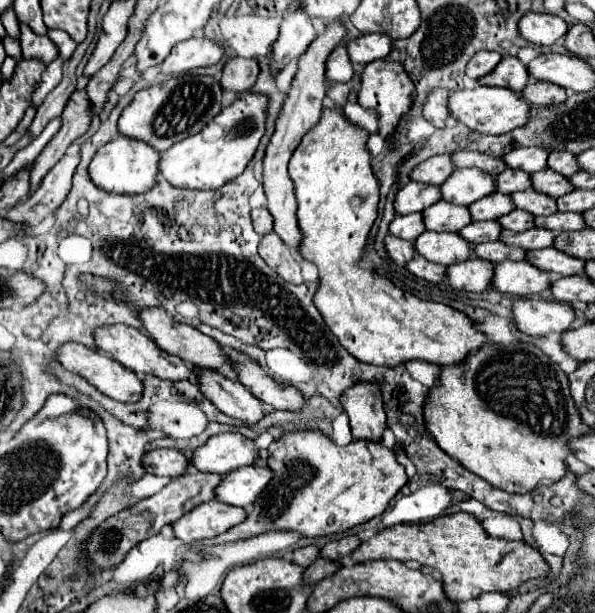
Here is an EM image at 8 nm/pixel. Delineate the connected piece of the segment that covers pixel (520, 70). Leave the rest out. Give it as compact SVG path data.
M502 56L500 64L488 74L478 80L480 86L504 86L512 92L520 94L528 84L528 70L526 66L512 56Z

